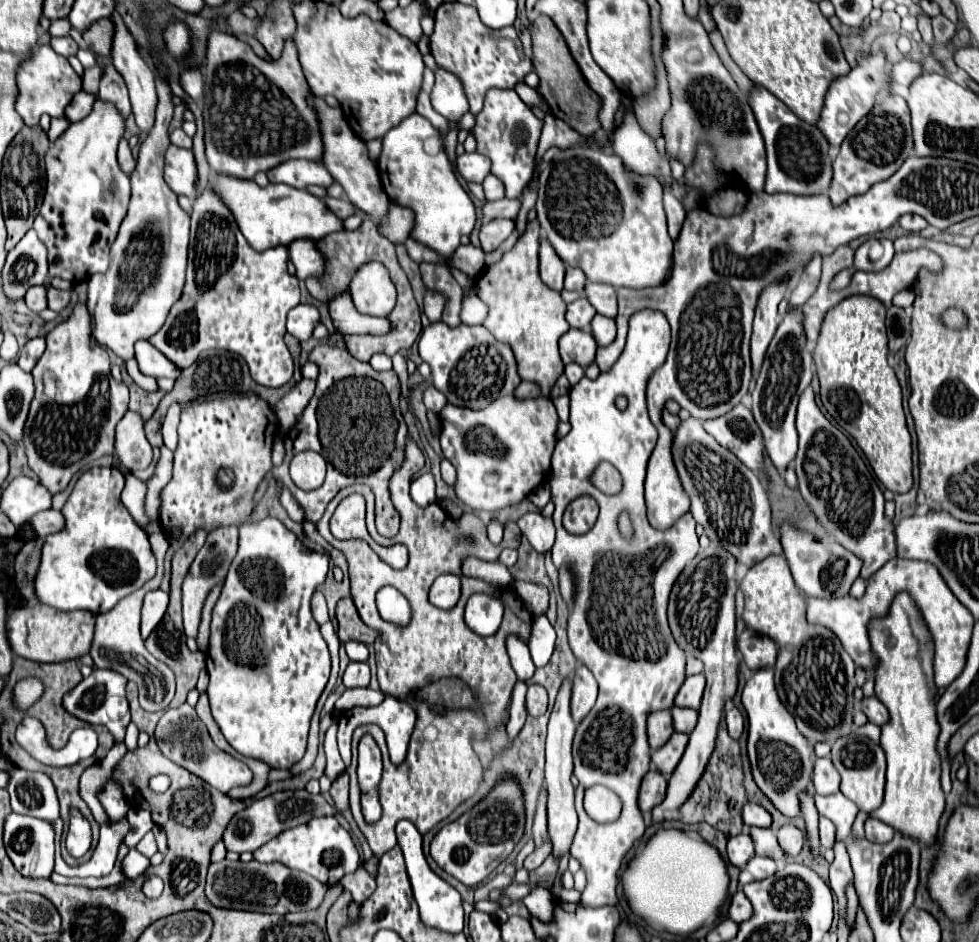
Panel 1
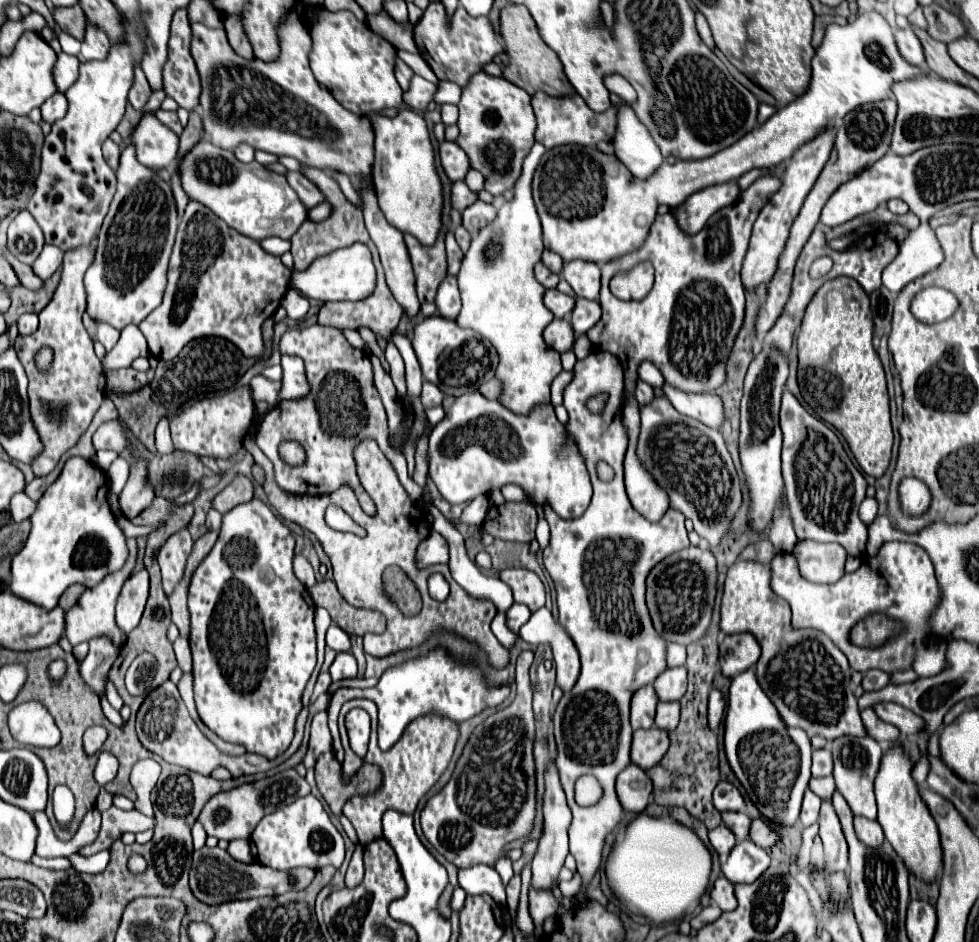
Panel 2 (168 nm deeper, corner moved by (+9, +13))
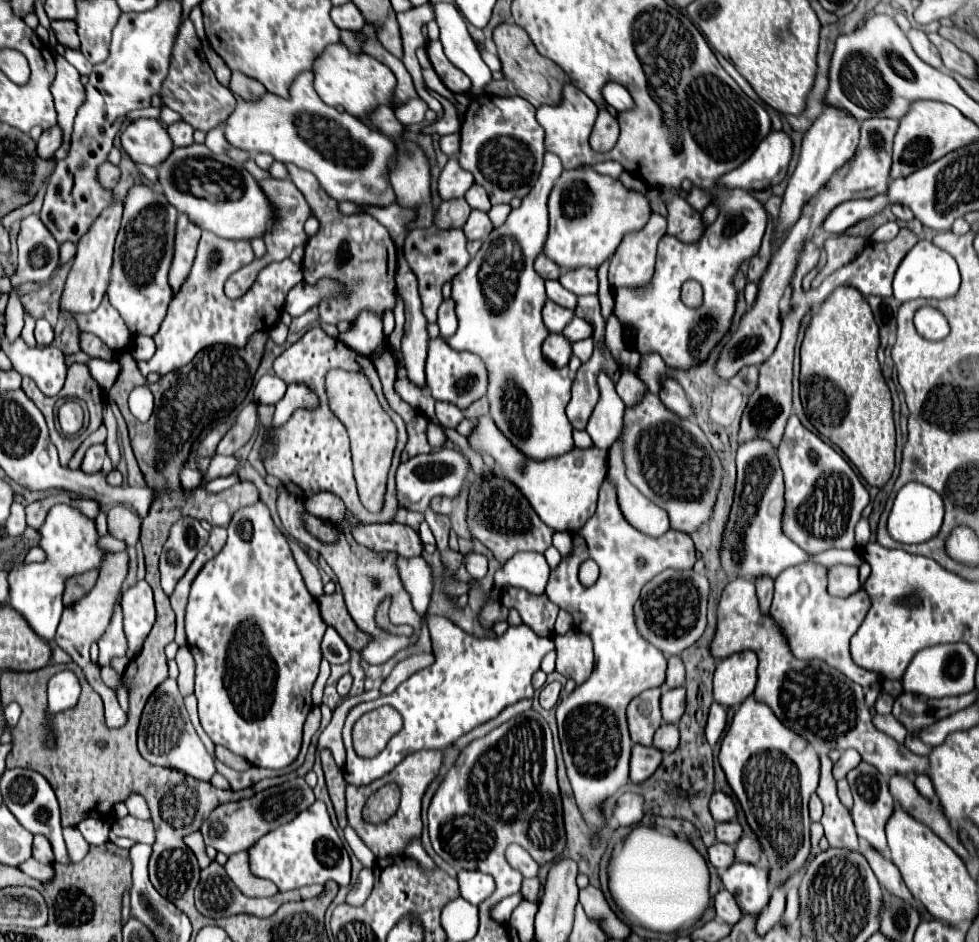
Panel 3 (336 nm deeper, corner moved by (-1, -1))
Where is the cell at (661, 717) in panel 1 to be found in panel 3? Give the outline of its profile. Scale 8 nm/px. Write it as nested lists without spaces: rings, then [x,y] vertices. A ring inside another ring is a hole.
[[[650,688],[642,694],[638,694],[626,710],[628,718],[628,730],[634,744],[652,746],[652,736],[662,724],[660,714],[660,694],[662,688]]]

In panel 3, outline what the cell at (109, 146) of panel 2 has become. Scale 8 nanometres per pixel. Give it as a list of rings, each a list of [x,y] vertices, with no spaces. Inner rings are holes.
[[[102,162],[102,166],[98,166],[98,182],[102,182],[102,186],[114,188],[118,182],[118,176],[120,176],[118,166],[114,166],[110,162]]]

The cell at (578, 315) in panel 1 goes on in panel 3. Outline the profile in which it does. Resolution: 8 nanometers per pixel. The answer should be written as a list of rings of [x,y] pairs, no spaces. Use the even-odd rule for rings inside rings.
[[[546,300],[544,308],[542,308],[542,320],[544,320],[544,326],[550,330],[550,332],[562,332],[564,326],[574,318],[574,312],[562,308],[562,306],[554,306],[554,302]]]

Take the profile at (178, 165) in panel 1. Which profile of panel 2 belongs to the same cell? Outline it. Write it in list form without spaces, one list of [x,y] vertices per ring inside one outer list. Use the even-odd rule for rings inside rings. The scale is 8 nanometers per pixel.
[[[154,114],[140,118],[132,140],[136,144],[138,160],[156,172],[168,168],[176,160],[178,136],[168,126],[160,124]]]

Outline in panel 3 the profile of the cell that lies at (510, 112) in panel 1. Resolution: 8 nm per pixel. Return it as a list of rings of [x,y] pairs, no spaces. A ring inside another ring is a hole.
[[[480,94],[472,98],[472,102],[468,104],[468,110],[462,120],[462,130],[460,130],[462,144],[458,152],[458,162],[464,170],[472,172],[476,184],[480,184],[488,192],[492,204],[508,204],[516,196],[524,198],[540,174],[542,156],[544,156],[544,130],[536,122],[534,114],[536,114],[536,108],[518,96],[498,98],[490,94]]]

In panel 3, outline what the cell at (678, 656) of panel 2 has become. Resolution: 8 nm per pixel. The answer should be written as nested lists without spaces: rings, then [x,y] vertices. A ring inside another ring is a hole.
[[[670,656],[668,658],[668,668],[666,668],[666,688],[678,688],[684,684],[684,676],[686,676],[686,670],[684,670],[684,664],[680,660],[680,656]]]

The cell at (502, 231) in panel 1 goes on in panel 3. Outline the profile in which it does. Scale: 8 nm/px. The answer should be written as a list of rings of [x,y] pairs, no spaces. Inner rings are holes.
[[[472,210],[462,230],[464,230],[464,234],[466,234],[468,240],[478,240],[478,238],[488,236],[492,232],[492,228],[494,226],[492,226],[492,222],[490,222],[490,218],[488,218],[486,212]]]

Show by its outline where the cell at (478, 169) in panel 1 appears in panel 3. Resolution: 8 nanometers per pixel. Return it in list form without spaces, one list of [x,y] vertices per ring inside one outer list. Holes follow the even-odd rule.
[[[450,158],[438,178],[438,196],[442,200],[462,198],[472,184],[474,184],[474,178],[460,168],[456,158]]]

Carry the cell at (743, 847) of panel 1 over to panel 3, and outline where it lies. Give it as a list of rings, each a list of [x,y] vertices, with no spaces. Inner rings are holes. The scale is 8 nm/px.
[[[716,842],[708,848],[708,860],[718,870],[718,874],[722,874],[734,862],[734,848],[730,844]]]

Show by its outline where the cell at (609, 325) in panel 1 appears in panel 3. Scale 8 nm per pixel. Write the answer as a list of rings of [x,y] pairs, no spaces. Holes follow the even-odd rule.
[[[574,318],[574,320],[562,330],[562,334],[564,334],[570,342],[578,342],[578,340],[582,340],[582,338],[590,338],[590,336],[592,336],[592,326],[590,326],[586,320],[582,320],[582,318]]]

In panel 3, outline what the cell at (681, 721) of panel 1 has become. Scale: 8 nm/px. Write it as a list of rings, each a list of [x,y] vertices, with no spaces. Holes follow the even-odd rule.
[[[662,724],[662,726],[656,730],[656,734],[654,734],[652,746],[658,748],[660,752],[664,752],[664,754],[670,754],[670,752],[676,750],[678,740],[680,740],[678,726],[674,726],[674,724]]]

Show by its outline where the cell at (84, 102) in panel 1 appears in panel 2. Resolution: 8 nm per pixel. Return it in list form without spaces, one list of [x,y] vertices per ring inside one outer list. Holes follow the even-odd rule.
[[[56,92],[52,98],[48,98],[44,104],[42,104],[42,120],[46,122],[56,122],[58,118],[62,118],[66,114],[66,108],[68,108],[68,100],[64,94]]]

